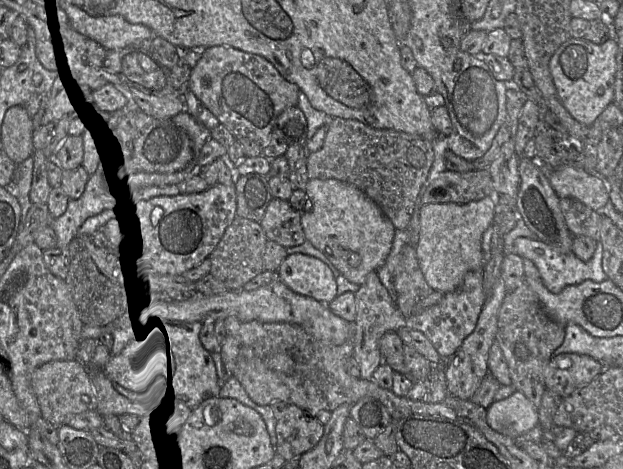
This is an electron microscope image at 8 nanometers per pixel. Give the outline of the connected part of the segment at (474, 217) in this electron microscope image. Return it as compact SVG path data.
M492 196L466 204L429 203L420 208L420 232L416 255L428 285L435 291L452 292L460 287L469 271L484 267L482 236L494 219Z

